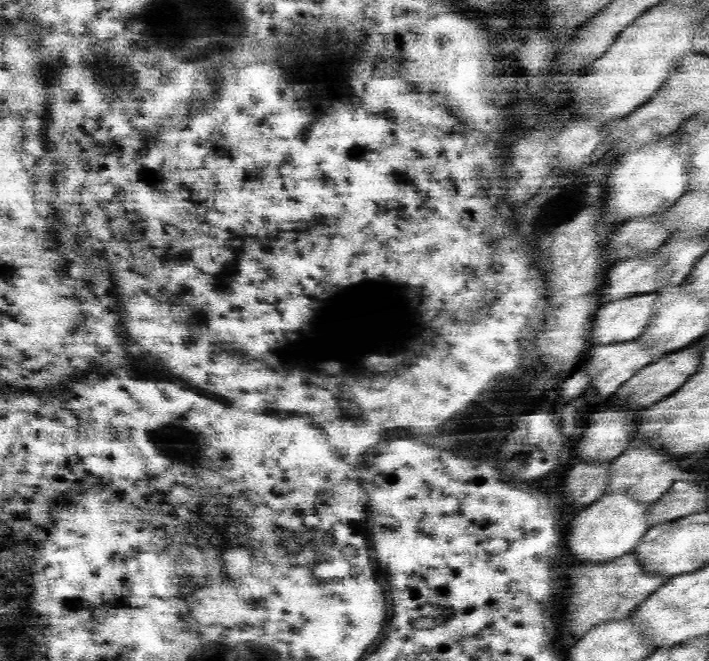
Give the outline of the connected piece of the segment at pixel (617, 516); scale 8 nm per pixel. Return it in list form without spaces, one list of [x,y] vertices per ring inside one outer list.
[[[606,493],[598,502],[580,512],[566,530],[568,550],[586,562],[606,562],[612,558],[632,553],[643,538],[648,525],[648,510],[651,503],[643,503],[626,493]]]

